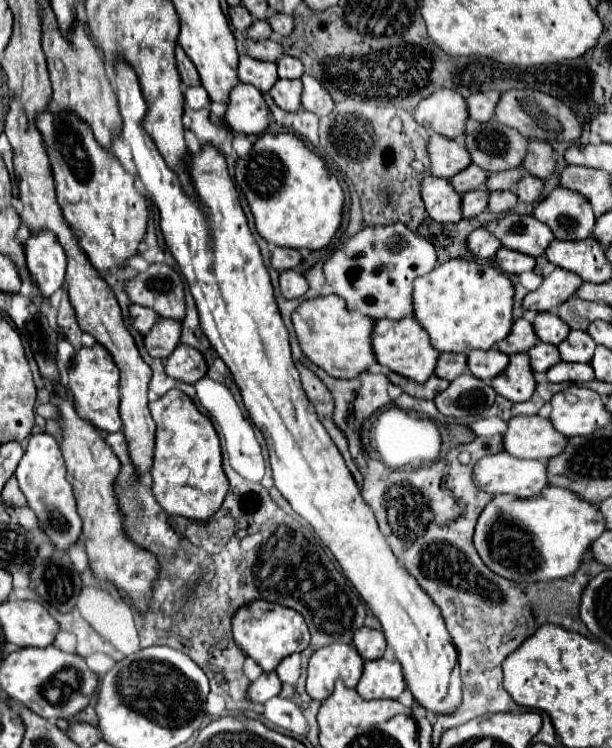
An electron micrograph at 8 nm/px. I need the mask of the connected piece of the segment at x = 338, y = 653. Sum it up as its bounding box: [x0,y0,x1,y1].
[306,642,364,702]

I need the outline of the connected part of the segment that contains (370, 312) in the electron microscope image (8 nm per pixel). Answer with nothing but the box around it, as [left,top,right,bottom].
[324,222,434,320]

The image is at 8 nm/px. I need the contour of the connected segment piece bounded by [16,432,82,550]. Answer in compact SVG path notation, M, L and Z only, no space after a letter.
M40 432L30 436L30 444L16 468L16 480L22 494L28 500L28 506L36 512L38 520L42 522L42 530L56 544L56 548L66 550L68 546L72 546L80 538L82 520L76 512L72 486L66 480L66 466L64 466L62 452L52 434Z

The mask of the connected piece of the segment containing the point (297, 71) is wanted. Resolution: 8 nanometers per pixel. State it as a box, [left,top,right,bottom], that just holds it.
[278,56,304,78]

